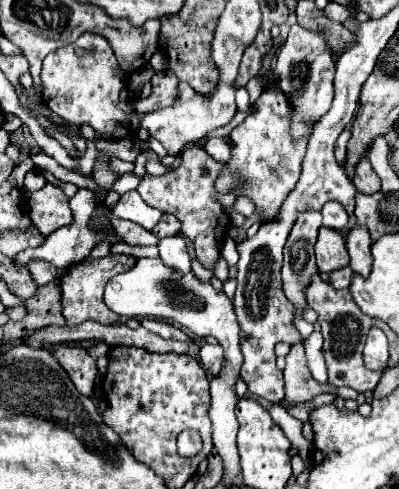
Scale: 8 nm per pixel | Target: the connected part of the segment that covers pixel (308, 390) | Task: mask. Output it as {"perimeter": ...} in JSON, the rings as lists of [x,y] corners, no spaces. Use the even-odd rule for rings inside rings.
{"perimeter":[[[294,343],[290,353],[286,355],[286,369],[284,369],[284,405],[290,409],[294,405],[308,403],[320,393],[336,393],[344,399],[356,400],[359,393],[349,387],[334,387],[329,383],[318,383],[308,369],[308,359],[304,351],[304,343]]]}

